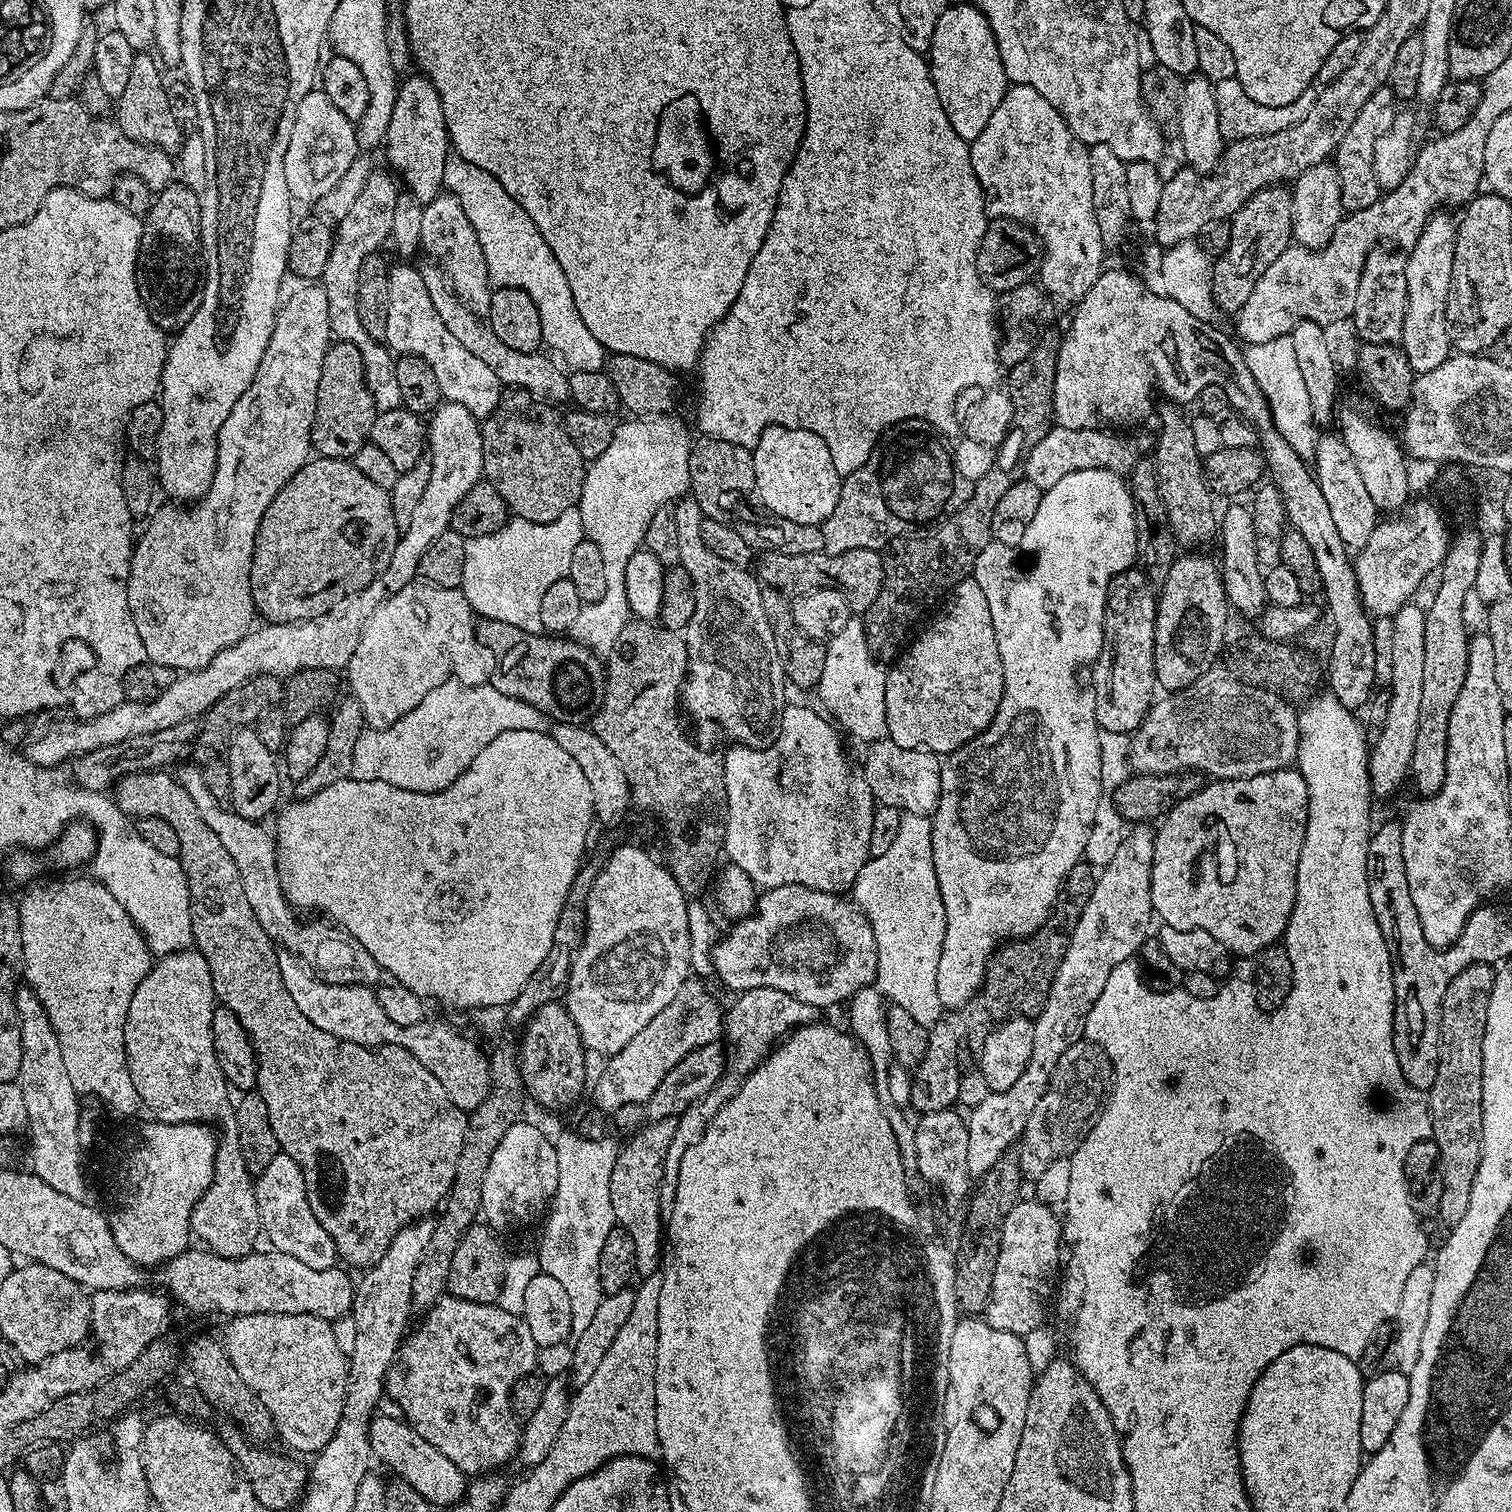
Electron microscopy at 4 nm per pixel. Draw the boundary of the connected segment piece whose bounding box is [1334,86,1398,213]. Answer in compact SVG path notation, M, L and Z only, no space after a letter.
M1385 86L1374 90L1374 94L1370 94L1370 98L1366 98L1366 106L1362 106L1362 110L1358 110L1358 118L1354 118L1350 130L1346 130L1346 138L1342 138L1342 142L1338 142L1334 153L1334 163L1338 170L1338 182L1342 186L1342 206L1345 213L1366 210L1366 206L1374 206L1374 202L1381 199L1382 189L1374 174L1374 142L1380 137L1380 133L1384 131L1385 127L1394 122L1394 118L1398 115L1396 107L1398 107L1398 101L1391 88Z

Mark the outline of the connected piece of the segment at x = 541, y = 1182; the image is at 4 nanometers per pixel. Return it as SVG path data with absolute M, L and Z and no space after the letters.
M517 1122L506 1130L486 1178L482 1182L481 1213L493 1229L512 1228L515 1224L528 1224L549 1211L552 1199L558 1190L558 1154L556 1145L536 1124Z

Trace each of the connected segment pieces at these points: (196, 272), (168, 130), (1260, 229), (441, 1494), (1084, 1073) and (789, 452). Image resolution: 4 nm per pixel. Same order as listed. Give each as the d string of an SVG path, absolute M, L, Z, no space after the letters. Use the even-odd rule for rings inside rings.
M181 182L168 184L155 193L152 208L142 223L140 252L136 256L138 290L152 321L165 334L172 334L194 318L194 310L202 302L200 196Z
M144 50L136 52L134 66L130 66L130 78L126 81L126 90L122 90L122 94L114 100L114 122L122 134L126 134L126 138L134 138L143 144L176 154L181 147L182 129L170 114L166 79L160 71L162 68L155 55Z
M1277 186L1258 190L1243 204L1230 220L1230 246L1223 254L1215 257L1212 265L1212 297L1221 313L1234 314L1246 306L1254 285L1270 262L1278 259L1278 254L1293 243L1292 238L1292 194L1287 187Z
M383 1414L374 1416L368 1426L368 1441L371 1442L371 1455L394 1470L399 1479L418 1490L430 1504L448 1508L463 1499L467 1476L440 1450L426 1442L407 1421Z
M1083 1038L1077 1040L1076 1043L1068 1047L1066 1054L1062 1054L1062 1058L1058 1058L1058 1066L1054 1066L1054 1074L1050 1076L1046 1094L1042 1094L1038 1106L1034 1106L1018 1141L1020 1174L1025 1181L1035 1181L1038 1170L1047 1168L1050 1161L1071 1158L1080 1149L1080 1144L1088 1137L1092 1127L1096 1125L1096 1118L1102 1111L1102 1105L1106 1100L1106 1081L1109 1076L1110 1065L1104 1054L1104 1049L1099 1044L1092 1043L1091 1040Z
M770 426L762 430L752 449L754 482L759 503L769 508L772 516L790 522L821 525L838 506L841 476L830 458L826 442L805 428Z

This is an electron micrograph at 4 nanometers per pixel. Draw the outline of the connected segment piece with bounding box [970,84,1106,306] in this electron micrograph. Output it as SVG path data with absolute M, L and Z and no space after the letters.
M1012 84L998 102L998 110L990 114L986 130L971 141L970 158L974 174L984 189L986 211L989 217L1011 216L1031 228L1044 246L1044 260L1040 264L1038 283L1047 299L1056 304L1079 304L1081 298L1098 282L1106 267L1106 249L1098 230L1098 218L1094 218L1094 181L1090 179L1089 145L1083 144L1066 126L1062 114L1034 90L1034 86Z

